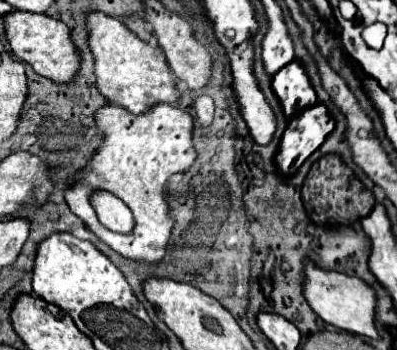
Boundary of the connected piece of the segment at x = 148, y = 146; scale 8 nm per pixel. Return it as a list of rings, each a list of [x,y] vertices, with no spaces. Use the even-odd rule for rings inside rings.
[[[156,104],[144,114],[130,114],[118,106],[104,106],[96,114],[96,124],[104,136],[104,144],[92,156],[92,162],[78,174],[78,184],[66,190],[66,202],[70,210],[114,252],[134,262],[158,264],[166,254],[174,226],[174,216],[166,202],[166,182],[170,176],[186,172],[196,160],[192,144],[192,116],[170,104]],[[94,190],[112,192],[132,210],[136,226],[130,236],[116,234],[100,224],[90,202],[90,194]]]

